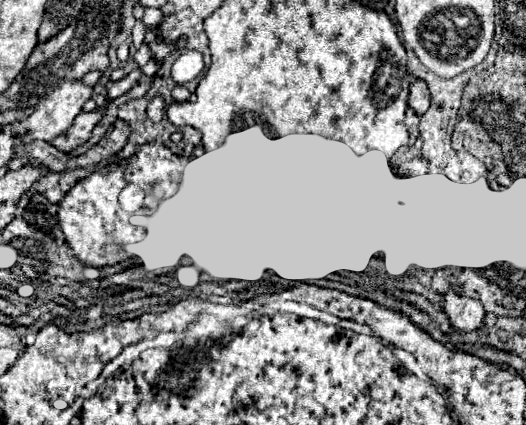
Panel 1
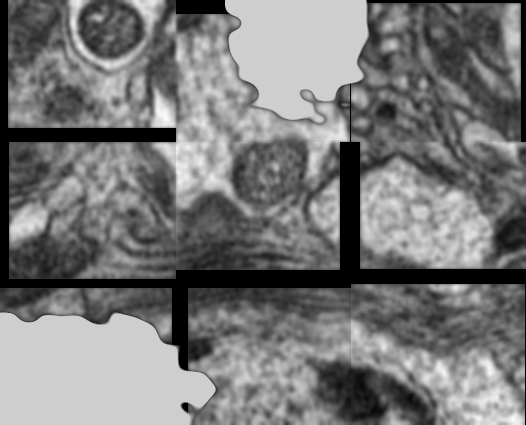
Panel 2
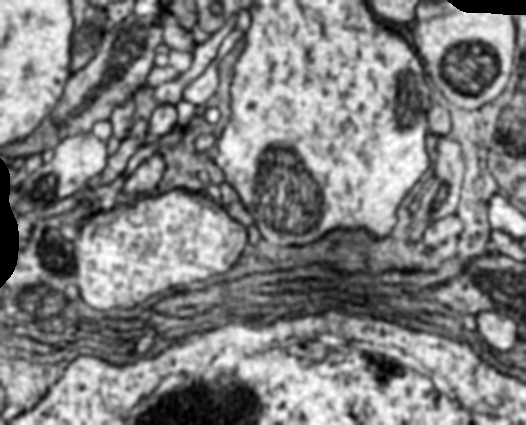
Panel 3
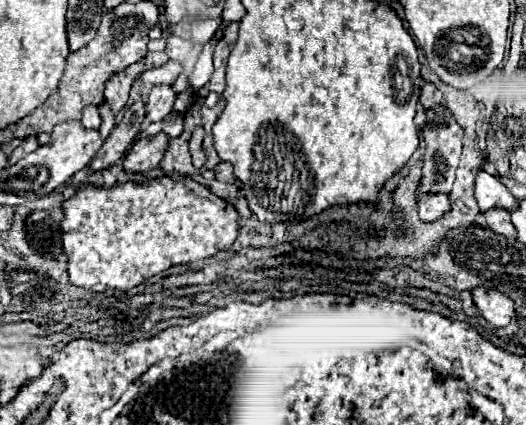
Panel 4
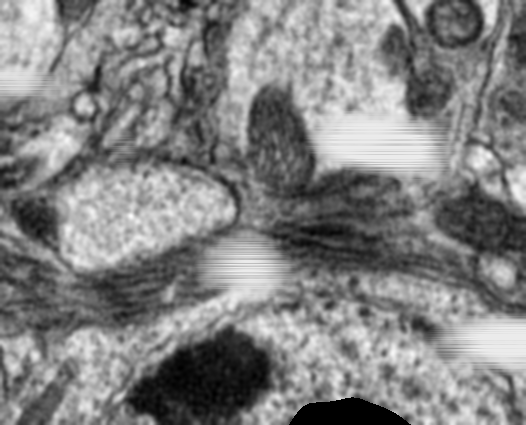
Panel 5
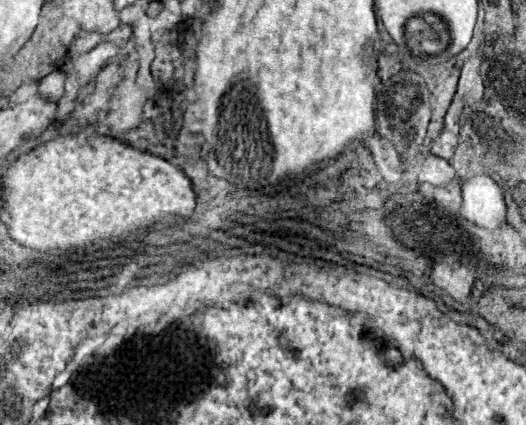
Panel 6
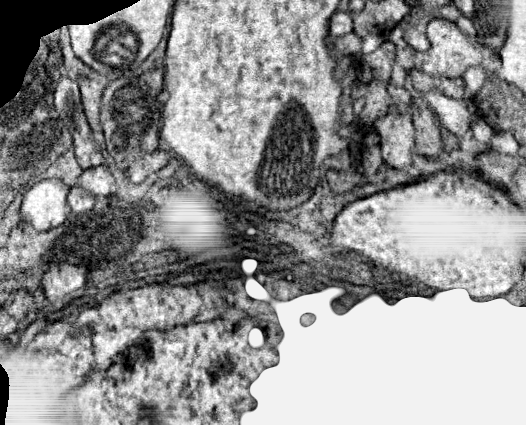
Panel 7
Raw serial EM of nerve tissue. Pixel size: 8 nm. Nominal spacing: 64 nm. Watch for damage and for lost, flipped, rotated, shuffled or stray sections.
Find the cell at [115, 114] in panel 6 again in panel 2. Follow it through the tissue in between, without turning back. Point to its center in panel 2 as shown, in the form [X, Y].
[437, 153]

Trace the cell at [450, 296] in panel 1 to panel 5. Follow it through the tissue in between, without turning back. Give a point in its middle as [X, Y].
[502, 272]

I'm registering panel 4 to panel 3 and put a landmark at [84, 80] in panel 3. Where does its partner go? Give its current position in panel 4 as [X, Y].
[76, 67]

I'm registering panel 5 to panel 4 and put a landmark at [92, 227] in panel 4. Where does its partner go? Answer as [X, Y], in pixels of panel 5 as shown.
[91, 215]

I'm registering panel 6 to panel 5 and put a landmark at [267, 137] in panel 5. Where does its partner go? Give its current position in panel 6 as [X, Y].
[231, 135]

